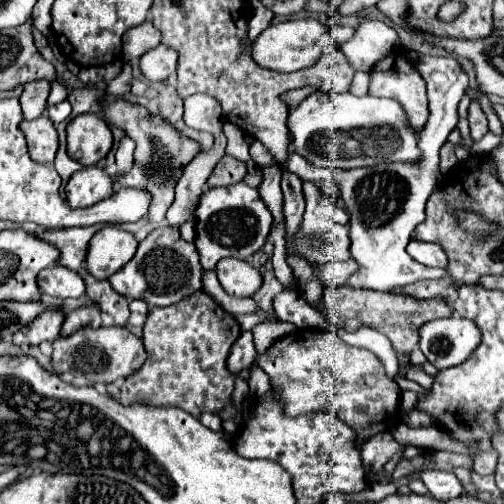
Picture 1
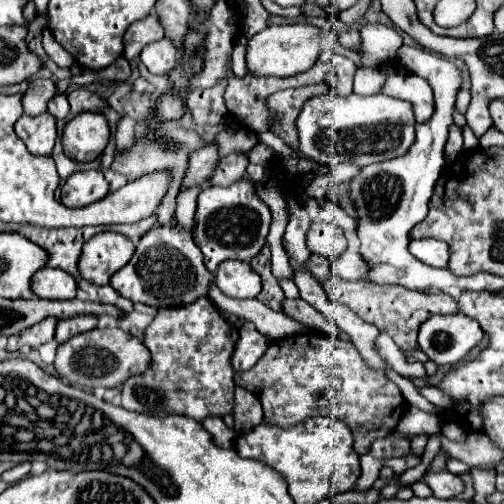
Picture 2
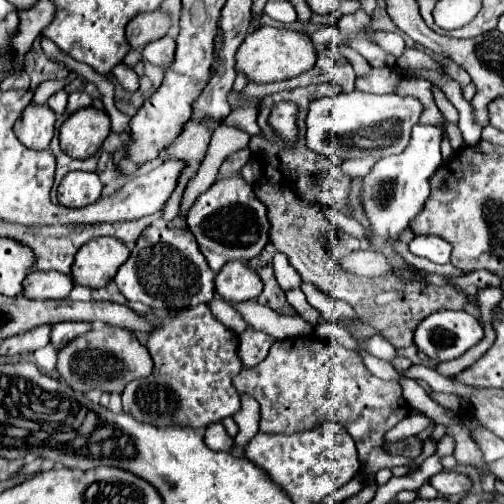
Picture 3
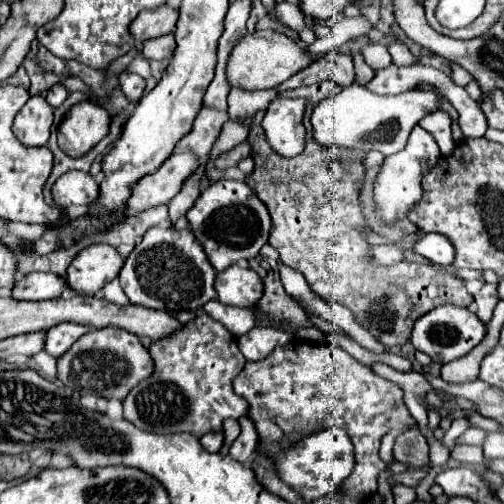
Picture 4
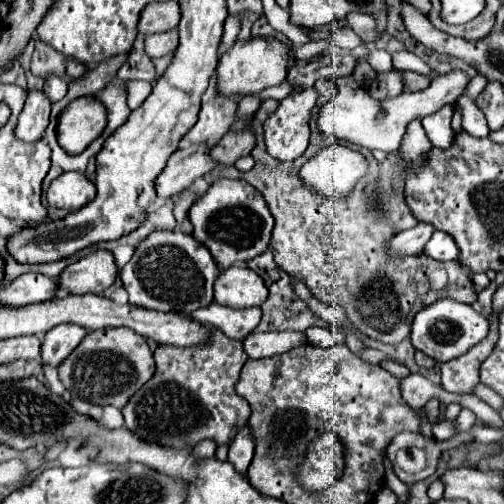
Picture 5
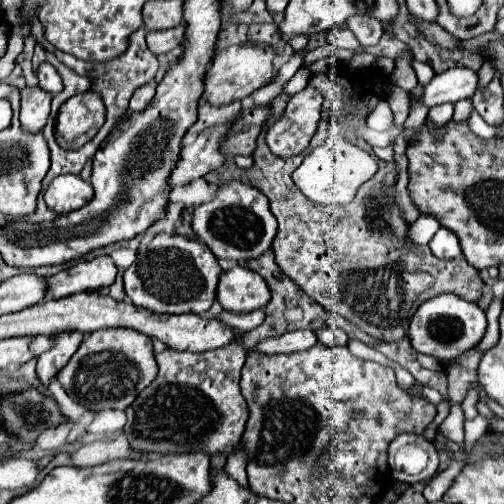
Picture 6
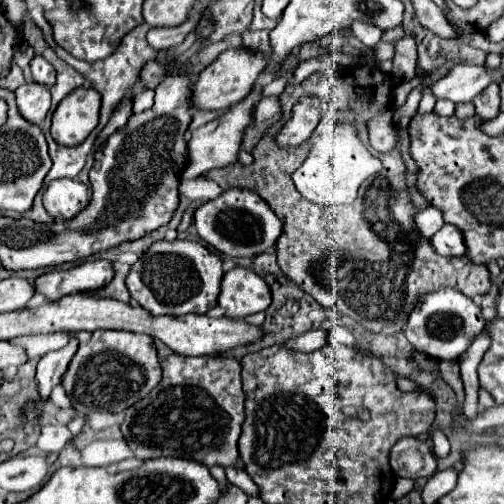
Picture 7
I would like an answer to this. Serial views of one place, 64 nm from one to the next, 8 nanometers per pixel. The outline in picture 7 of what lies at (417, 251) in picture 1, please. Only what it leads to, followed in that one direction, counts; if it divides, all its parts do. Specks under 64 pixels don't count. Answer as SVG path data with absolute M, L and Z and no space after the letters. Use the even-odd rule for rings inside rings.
M444 224L444 228L434 234L432 246L442 256L464 256L466 254L464 236L460 236L460 228L456 228L454 224Z

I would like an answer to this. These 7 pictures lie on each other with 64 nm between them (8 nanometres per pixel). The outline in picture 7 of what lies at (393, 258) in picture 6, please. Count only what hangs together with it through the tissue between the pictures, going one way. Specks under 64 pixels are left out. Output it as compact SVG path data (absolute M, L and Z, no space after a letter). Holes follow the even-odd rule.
M266 132L260 144L254 148L254 162L250 166L234 162L224 168L214 168L212 172L206 174L210 180L218 182L222 190L246 188L246 190L256 192L270 204L270 208L284 222L284 234L276 242L278 264L282 272L290 280L294 280L306 294L318 300L324 308L332 308L344 316L350 316L362 328L370 332L396 334L404 330L404 324L412 308L420 302L420 298L440 288L442 284L454 286L470 298L478 298L490 290L492 284L490 284L490 272L486 264L472 264L468 256L462 256L462 258L440 256L436 250L432 250L432 242L420 234L414 222L418 210L406 194L408 192L406 166L404 166L398 146L394 146L390 152L374 150L374 154L382 160L382 170L376 176L370 176L360 186L356 204L350 204L350 206L312 204L302 194L298 194L290 176L306 160L308 148L310 148L310 140L300 144L300 148L276 148L276 142Z

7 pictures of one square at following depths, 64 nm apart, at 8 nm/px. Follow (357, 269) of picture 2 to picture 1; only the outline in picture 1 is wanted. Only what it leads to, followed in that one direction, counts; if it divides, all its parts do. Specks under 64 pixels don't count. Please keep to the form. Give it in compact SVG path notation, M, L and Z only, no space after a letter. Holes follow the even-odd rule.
M346 260L344 264L332 262L332 264L326 264L322 270L318 270L316 276L320 278L320 282L326 288L338 288L340 284L346 284L348 276L352 276L354 270L356 270L356 262L354 260Z

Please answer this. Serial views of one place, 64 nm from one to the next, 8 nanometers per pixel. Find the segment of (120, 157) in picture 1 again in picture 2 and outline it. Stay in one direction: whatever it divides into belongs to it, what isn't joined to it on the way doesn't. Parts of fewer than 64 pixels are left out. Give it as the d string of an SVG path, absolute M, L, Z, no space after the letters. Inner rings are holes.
M120 116L118 124L116 124L116 134L114 134L114 140L118 144L118 150L122 148L130 148L132 146L132 138L134 138L134 118L130 116Z

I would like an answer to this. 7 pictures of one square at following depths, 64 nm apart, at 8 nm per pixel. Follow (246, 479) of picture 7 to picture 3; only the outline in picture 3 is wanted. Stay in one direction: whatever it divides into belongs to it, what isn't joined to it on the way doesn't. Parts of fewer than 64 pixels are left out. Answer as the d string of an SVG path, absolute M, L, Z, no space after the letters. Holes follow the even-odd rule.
M242 396L242 408L234 416L234 420L236 420L240 432L234 438L232 456L244 458L244 444L248 444L248 440L252 440L252 436L256 436L256 432L258 432L258 420L260 420L258 402L250 396Z

